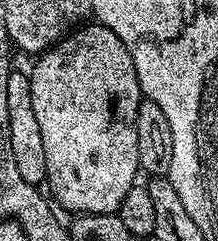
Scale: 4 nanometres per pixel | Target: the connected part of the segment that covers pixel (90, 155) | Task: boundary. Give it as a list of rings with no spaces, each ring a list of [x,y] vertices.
[[[93,21],[78,26],[38,59],[41,60],[28,76],[31,105],[35,105],[35,117],[39,120],[39,133],[47,153],[45,177],[47,187],[53,190],[52,198],[58,208],[66,207],[77,215],[112,215],[123,205],[123,197],[127,197],[139,176],[137,118],[143,96],[131,53],[111,29]]]

